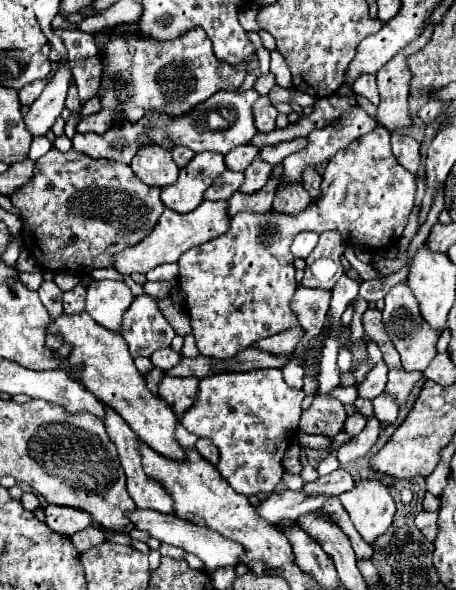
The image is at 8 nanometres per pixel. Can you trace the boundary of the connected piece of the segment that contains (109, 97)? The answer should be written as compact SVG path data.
M121 23L113 27L109 41L103 45L101 61L101 111L83 117L77 125L79 133L105 133L105 129L109 129L109 121L117 121L117 117L129 117L129 121L139 121L141 117L145 117L145 113L153 109L161 109L161 113L169 113L169 117L181 117L181 113L189 113L189 109L195 109L197 105L201 105L201 101L207 101L217 91L236 91L247 77L247 65L245 69L233 69L233 65L217 61L211 41L203 29L189 29L189 33L183 33L173 41L153 41L151 37L137 37L137 33L127 31L127 25Z

